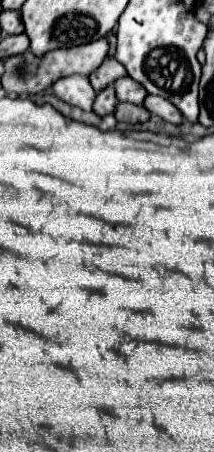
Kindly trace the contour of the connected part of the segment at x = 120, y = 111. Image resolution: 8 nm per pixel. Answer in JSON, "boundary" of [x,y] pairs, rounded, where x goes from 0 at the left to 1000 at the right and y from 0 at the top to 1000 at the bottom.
{"boundary":[[[556,226],[556,230],[547,230],[547,243],[537,243],[547,270],[593,270],[593,274],[687,270],[696,257],[706,257],[706,252],[696,252],[668,235],[640,235],[640,230],[584,230],[584,226]]]}

